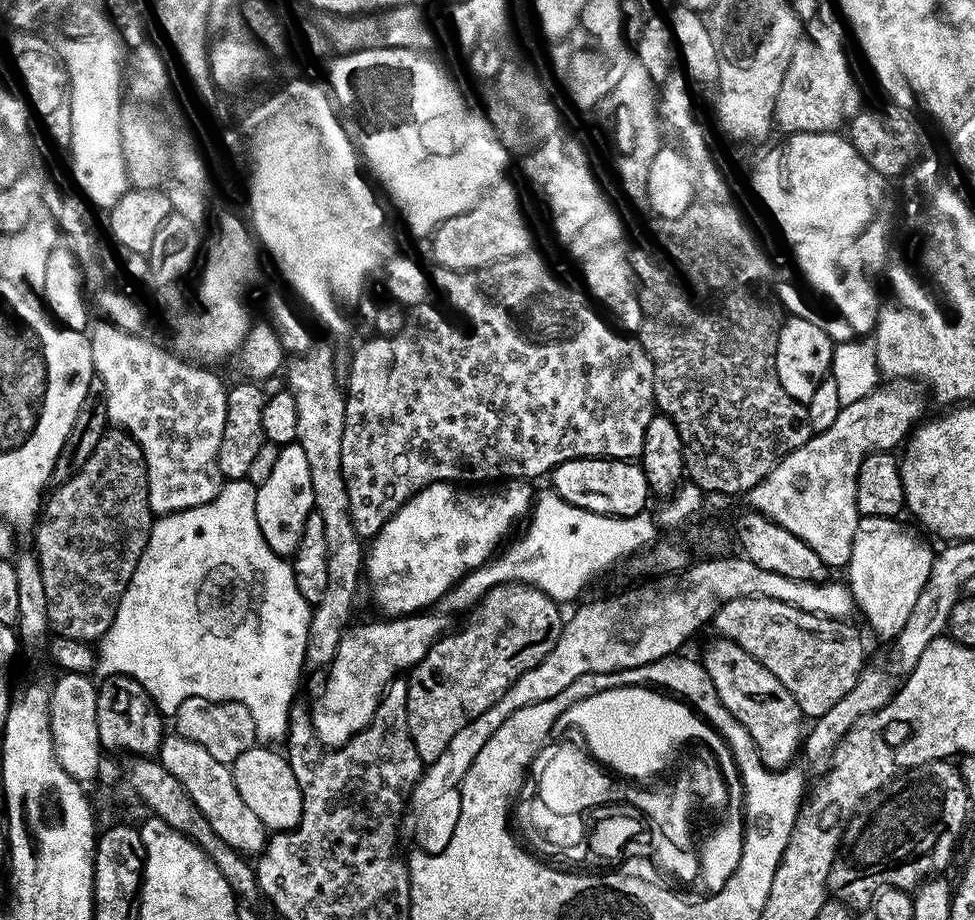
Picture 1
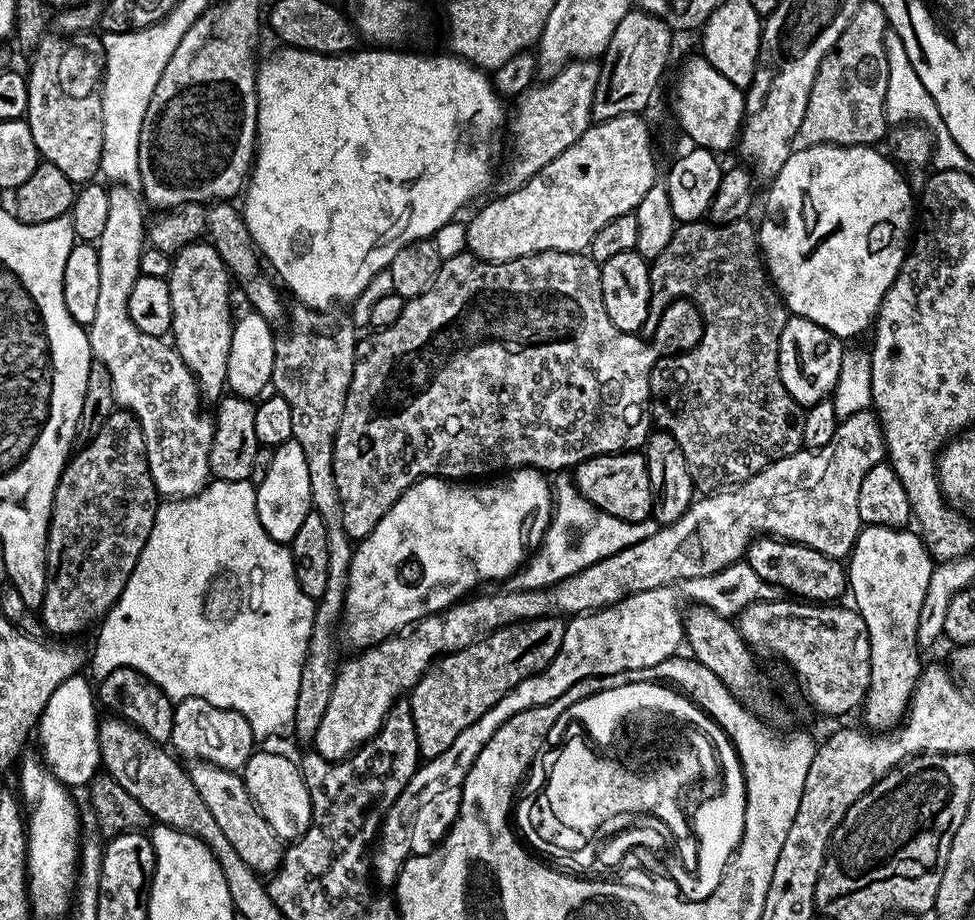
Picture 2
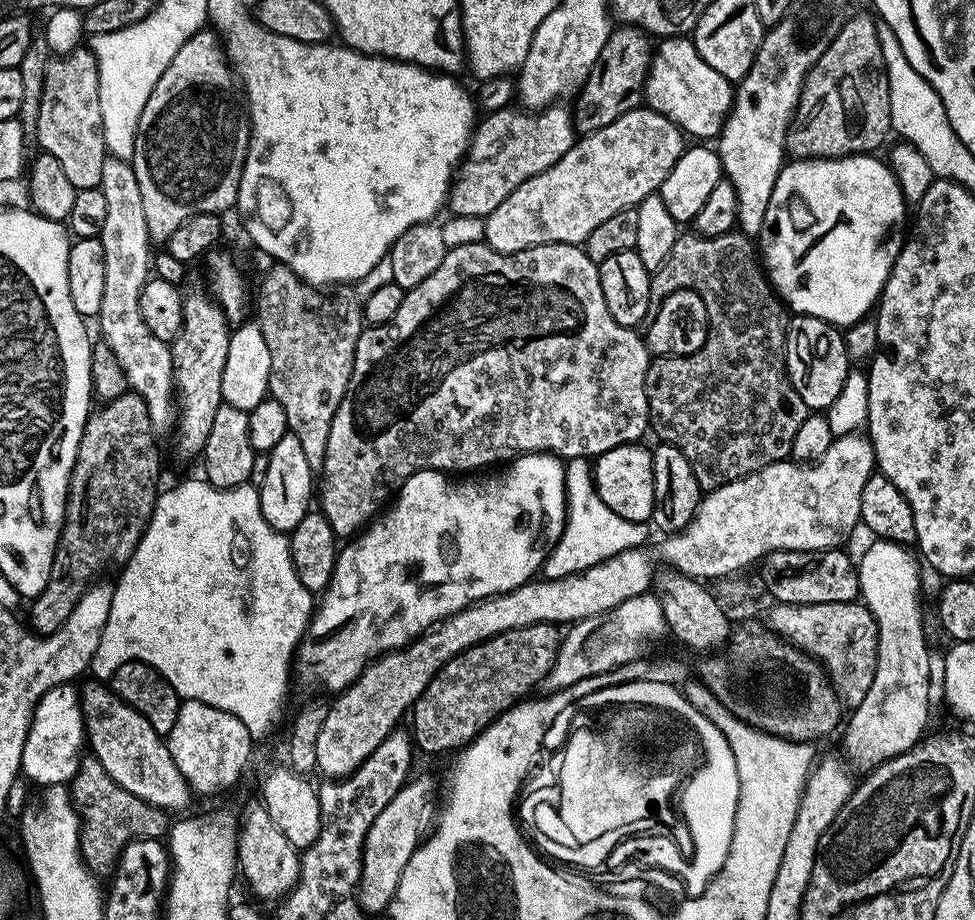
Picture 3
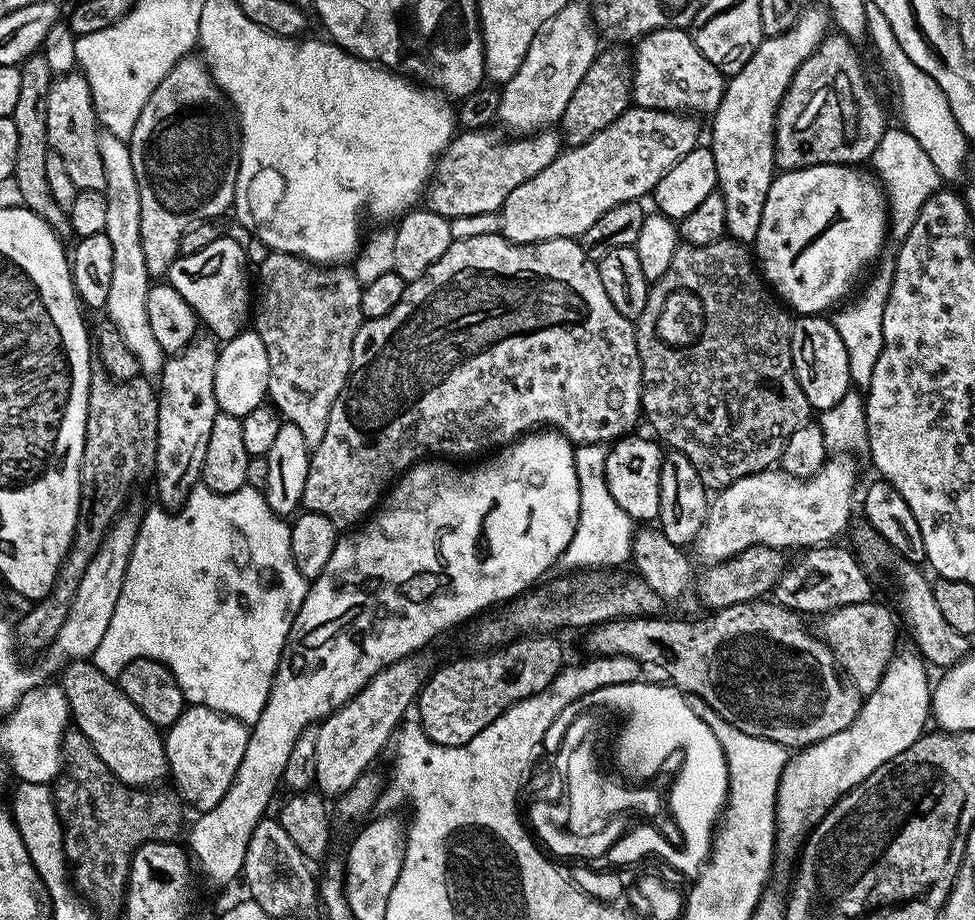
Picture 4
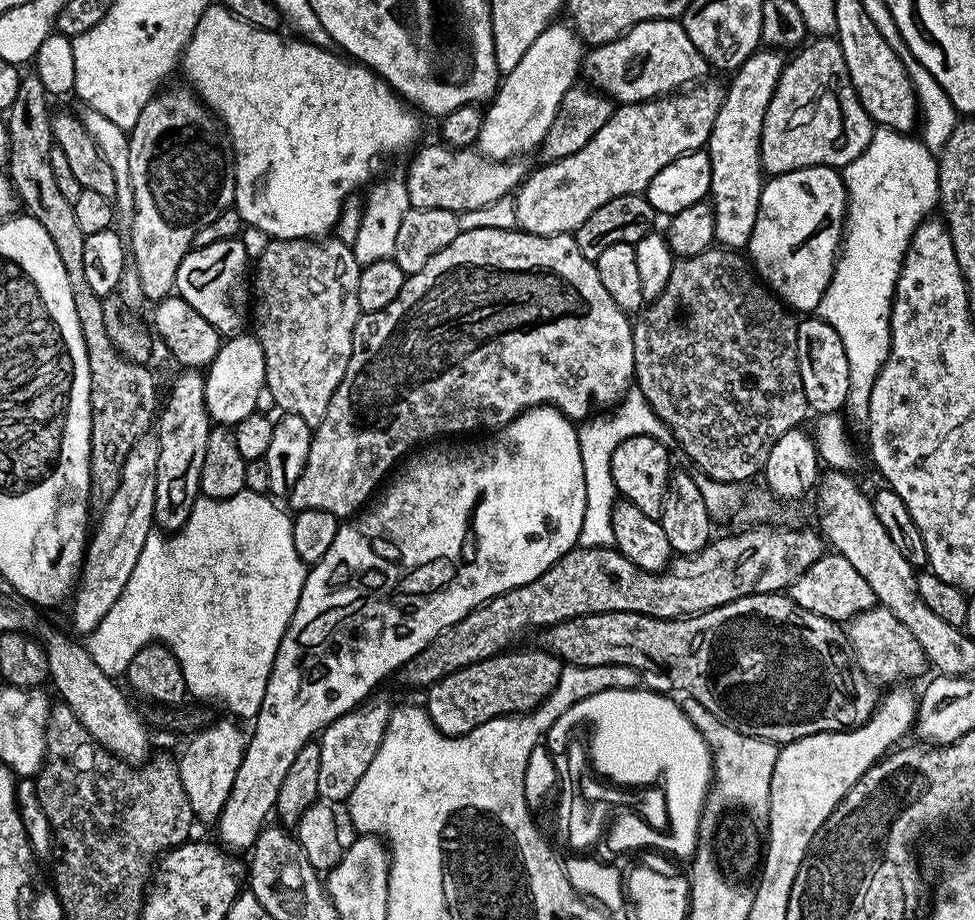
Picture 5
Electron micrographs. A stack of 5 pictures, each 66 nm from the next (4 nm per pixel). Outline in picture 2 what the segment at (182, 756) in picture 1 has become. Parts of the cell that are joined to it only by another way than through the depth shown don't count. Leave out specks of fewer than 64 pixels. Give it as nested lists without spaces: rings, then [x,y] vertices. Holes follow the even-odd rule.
[[[196,762],[188,768],[188,777],[194,782],[194,790],[198,790],[202,802],[206,802],[210,814],[214,814],[214,822],[218,822],[222,834],[226,834],[230,846],[238,850],[242,862],[246,862],[246,866],[250,866],[255,872],[275,873],[284,861],[286,844],[274,834],[274,830],[270,830],[270,822],[266,822],[266,818],[262,818],[257,810],[256,803],[246,790],[243,775],[213,764]]]

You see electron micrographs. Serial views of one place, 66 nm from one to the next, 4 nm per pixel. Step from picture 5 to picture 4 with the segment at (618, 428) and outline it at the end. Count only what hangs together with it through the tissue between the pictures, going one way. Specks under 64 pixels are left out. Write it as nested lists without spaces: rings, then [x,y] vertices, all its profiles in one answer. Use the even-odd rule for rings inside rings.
[[[581,444],[575,449],[578,490],[580,491],[580,509],[578,526],[574,538],[560,556],[559,563],[572,570],[596,570],[606,564],[620,564],[632,555],[633,521],[625,517],[622,506],[606,494],[604,487],[604,457],[606,448],[603,444]]]

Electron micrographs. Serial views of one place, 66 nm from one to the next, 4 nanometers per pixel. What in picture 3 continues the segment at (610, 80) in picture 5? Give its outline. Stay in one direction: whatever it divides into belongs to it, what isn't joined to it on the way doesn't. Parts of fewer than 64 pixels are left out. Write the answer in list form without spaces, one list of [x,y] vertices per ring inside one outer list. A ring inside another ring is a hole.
[[[670,36],[661,39],[655,45],[652,60],[648,63],[648,77],[644,83],[643,103],[651,108],[653,112],[670,118],[681,132],[689,137],[697,136],[697,141],[708,142],[708,139],[719,137],[724,120],[732,108],[732,97],[734,95],[733,85],[714,66],[706,66],[704,59],[698,54],[695,44],[691,39],[682,36]]]

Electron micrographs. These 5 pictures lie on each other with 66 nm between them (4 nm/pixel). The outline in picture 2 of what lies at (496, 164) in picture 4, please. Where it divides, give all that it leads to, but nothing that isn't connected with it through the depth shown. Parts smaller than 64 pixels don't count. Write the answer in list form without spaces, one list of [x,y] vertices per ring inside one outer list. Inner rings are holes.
[[[589,58],[582,60],[582,66],[570,66],[572,70],[561,68],[555,73],[546,84],[537,83],[535,86],[523,92],[521,96],[515,97],[516,113],[511,113],[510,119],[507,121],[507,131],[512,131],[512,161],[508,164],[508,172],[499,173],[498,184],[500,180],[501,193],[513,192],[518,190],[530,178],[534,178],[534,174],[538,174],[538,170],[542,170],[542,166],[550,166],[550,162],[554,162],[554,158],[558,158],[558,154],[562,154],[562,150],[570,150],[570,146],[574,146],[574,142],[578,142],[578,138],[582,138],[582,134],[586,134],[586,130],[591,128],[594,121],[592,118],[592,103],[594,102],[594,90],[598,86],[598,78],[600,77],[600,66],[595,59]]]

